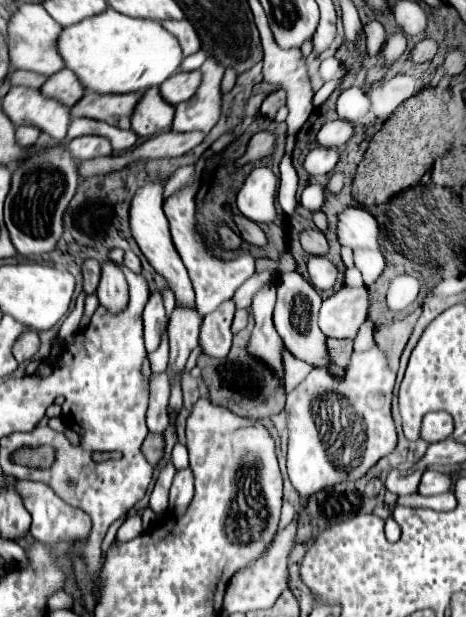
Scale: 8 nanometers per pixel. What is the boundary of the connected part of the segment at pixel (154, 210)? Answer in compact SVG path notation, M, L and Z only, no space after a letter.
M152 180L152 184L146 184L142 186L132 204L130 204L130 228L132 228L132 236L134 240L138 242L140 250L144 252L144 256L150 260L150 264L156 268L156 272L160 272L170 288L174 290L176 294L176 302L178 304L184 304L184 306L194 306L194 290L192 290L192 282L188 280L188 272L170 240L170 230L168 230L168 220L164 216L164 210L162 210L162 192L164 192L164 186L158 182L158 180Z

